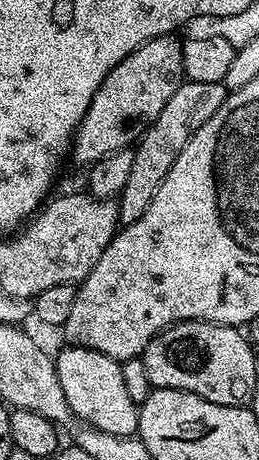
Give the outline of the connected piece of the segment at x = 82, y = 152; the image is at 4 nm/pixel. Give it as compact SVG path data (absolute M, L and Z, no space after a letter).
M175 34L163 35L146 41L130 57L126 57L102 81L86 117L82 117L76 129L74 142L70 147L71 158L76 158L83 165L98 162L115 151L131 148L139 140L151 123L162 113L166 101L174 97L174 89L185 82L182 65L183 42Z

